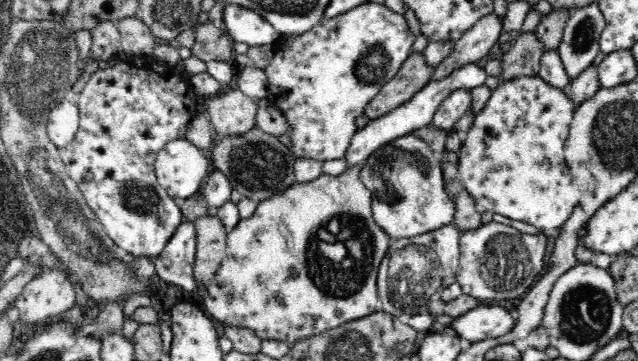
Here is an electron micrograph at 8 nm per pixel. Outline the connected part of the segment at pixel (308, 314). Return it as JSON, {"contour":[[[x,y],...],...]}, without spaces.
{"contour":[[[349,166],[348,169],[337,176],[323,175],[317,179],[291,184],[285,191],[272,195],[269,199],[258,202],[255,213],[249,219],[242,219],[228,234],[227,257],[223,259],[221,267],[213,279],[205,286],[207,297],[203,299],[207,311],[215,319],[223,322],[225,327],[238,327],[254,331],[257,337],[262,340],[277,339],[277,341],[287,341],[289,345],[311,337],[319,335],[323,331],[335,329],[343,323],[361,319],[366,315],[377,312],[377,276],[381,260],[387,255],[391,237],[387,235],[372,216],[372,191],[362,182],[360,178],[360,168]]]}

